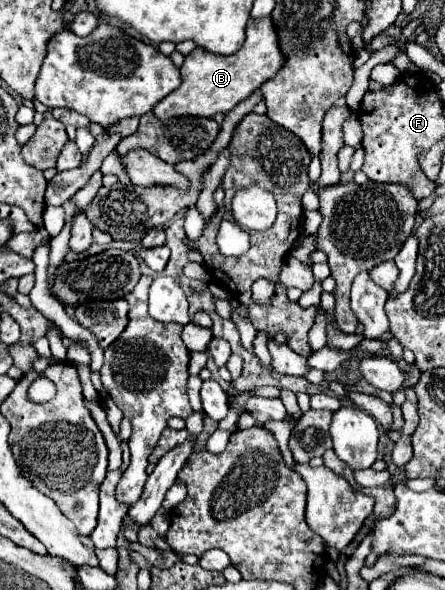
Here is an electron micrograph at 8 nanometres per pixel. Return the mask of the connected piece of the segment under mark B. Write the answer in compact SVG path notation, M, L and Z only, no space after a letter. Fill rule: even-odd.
M265 16L259 20L251 18L247 22L247 38L239 52L231 56L219 56L197 46L191 54L187 54L181 66L181 72L183 72L181 86L173 90L169 96L165 96L161 102L157 102L153 112L159 120L169 120L175 116L213 118L217 112L227 114L241 100L245 100L249 94L261 88L263 82L273 78L277 70L283 66L283 62L285 62L285 56L279 48L279 38L271 16Z

